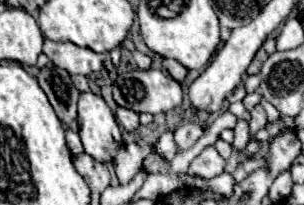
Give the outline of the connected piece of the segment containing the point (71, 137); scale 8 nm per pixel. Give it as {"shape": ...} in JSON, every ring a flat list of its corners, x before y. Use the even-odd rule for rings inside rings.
{"shape":[[66,130,66,142,68,142,68,148,70,148,72,156,76,156,78,152,84,150,84,148,82,148,82,142,80,142,80,136,78,136,78,132,74,132,74,130]]}

